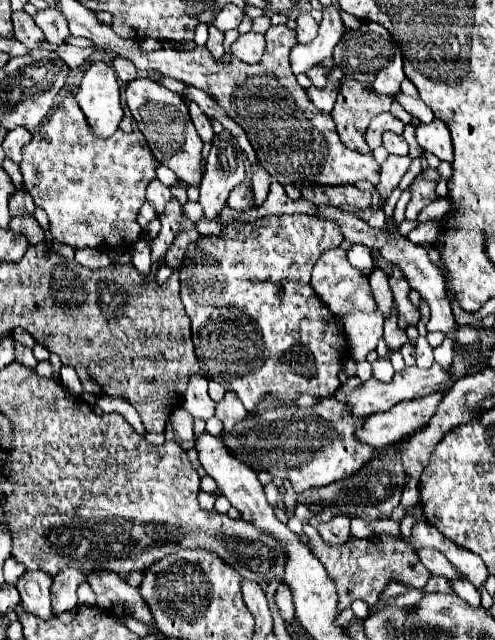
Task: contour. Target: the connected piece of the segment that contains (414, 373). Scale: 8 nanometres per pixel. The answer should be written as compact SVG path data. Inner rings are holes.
M458 348L456 354L454 354L452 368L450 368L448 372L446 372L442 366L432 364L432 368L428 368L428 370L420 370L418 366L404 368L402 372L394 374L392 382L388 382L388 384L382 384L382 382L370 378L368 382L362 384L362 388L358 388L358 390L354 390L352 394L348 394L346 404L348 404L350 412L356 414L356 416L370 416L370 414L374 414L374 412L390 410L392 406L396 406L396 404L402 402L402 400L412 400L412 398L418 398L418 396L424 396L424 394L432 394L432 392L436 392L436 390L444 392L444 390L448 390L450 382L456 382L458 378L462 378L462 376L468 374L468 370L472 368L472 364L468 364L468 358L470 358L472 362L476 362L476 360L478 360L478 354L476 354L474 350Z

